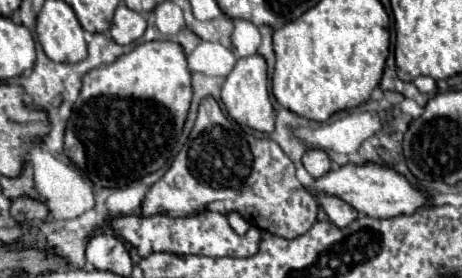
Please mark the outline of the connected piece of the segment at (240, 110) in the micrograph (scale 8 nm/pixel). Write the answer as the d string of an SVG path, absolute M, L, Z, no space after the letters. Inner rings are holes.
M252 54L246 58L240 58L234 66L234 70L228 74L224 86L222 86L222 102L228 110L228 114L240 124L250 126L258 132L272 132L274 130L274 108L268 98L268 74L266 74L266 60L260 54Z

